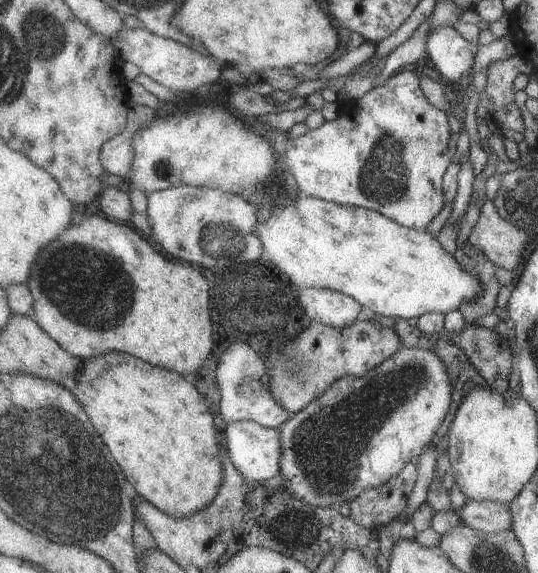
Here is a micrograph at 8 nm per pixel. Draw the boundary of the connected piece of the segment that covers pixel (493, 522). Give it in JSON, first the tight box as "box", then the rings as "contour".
{"box":[455,499,511,536],"contour":[[[466,499],[465,505],[455,513],[467,528],[487,536],[500,530],[511,530],[508,507],[498,502],[473,502]]]}

